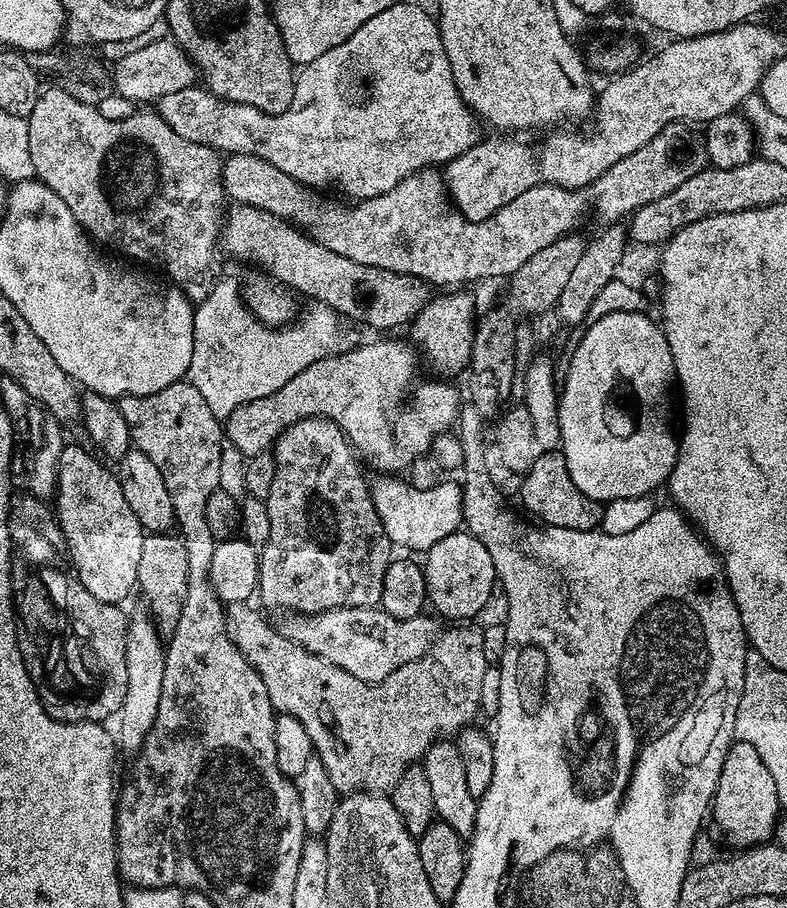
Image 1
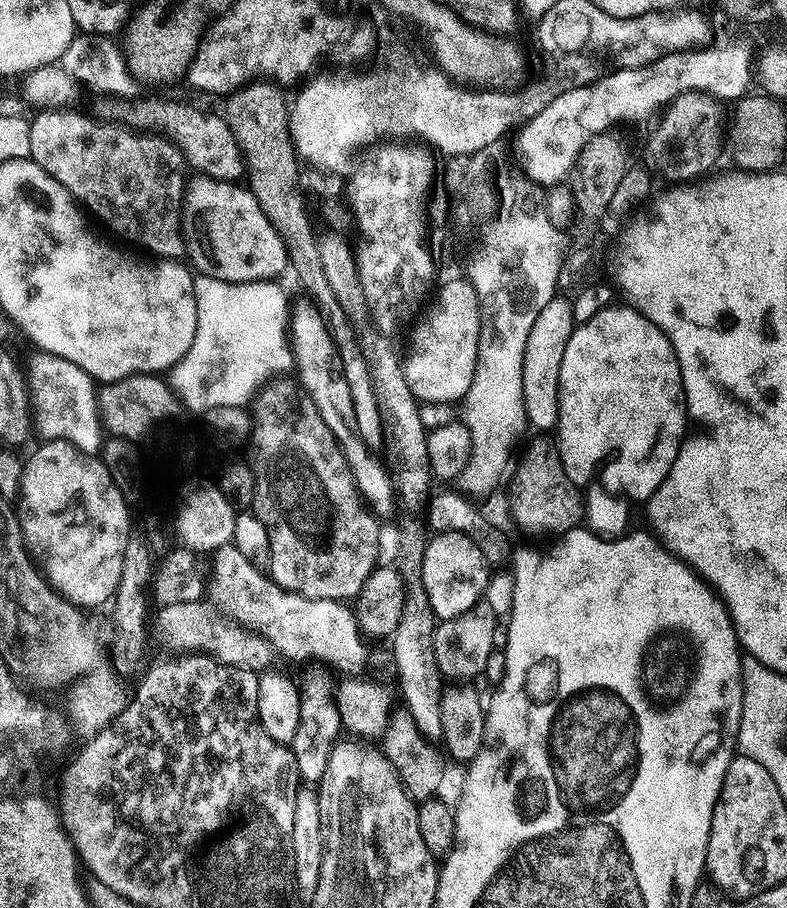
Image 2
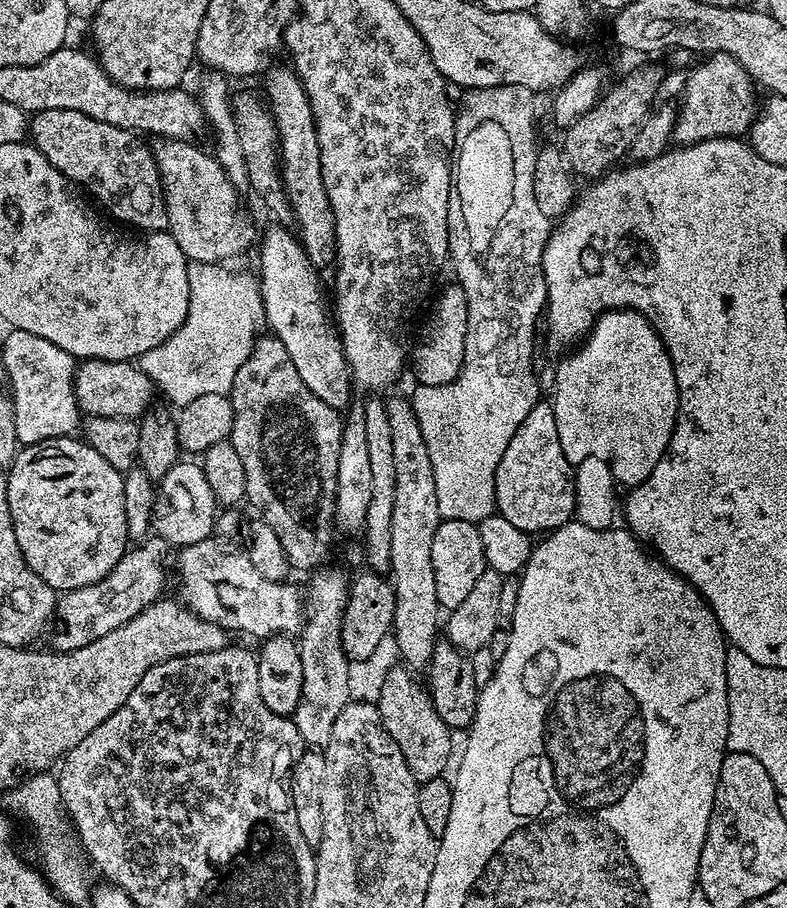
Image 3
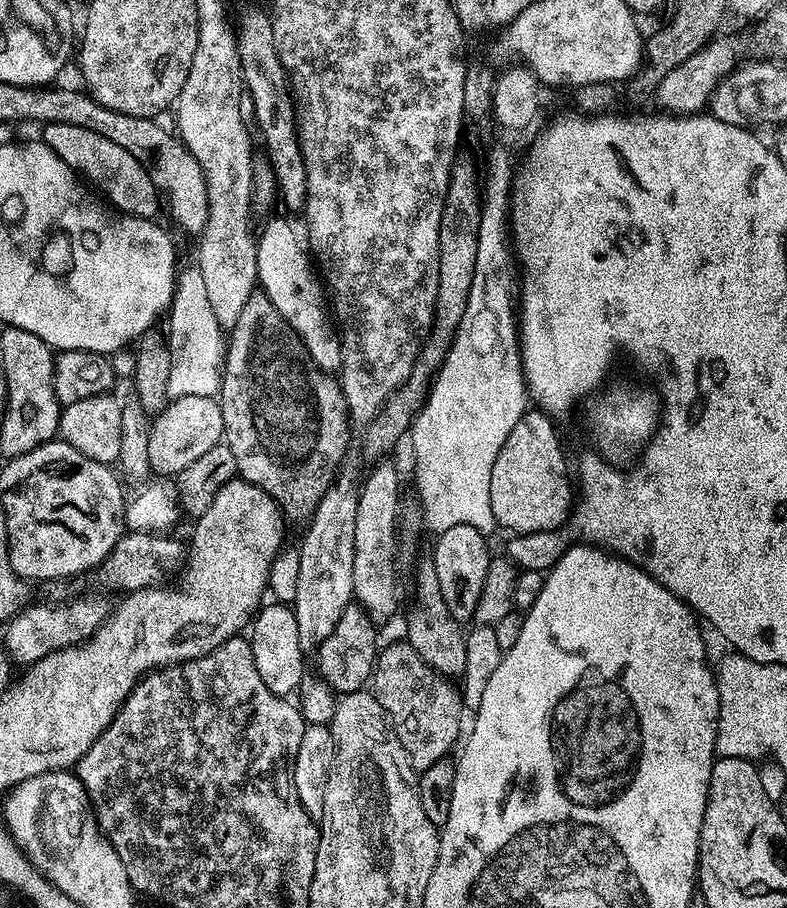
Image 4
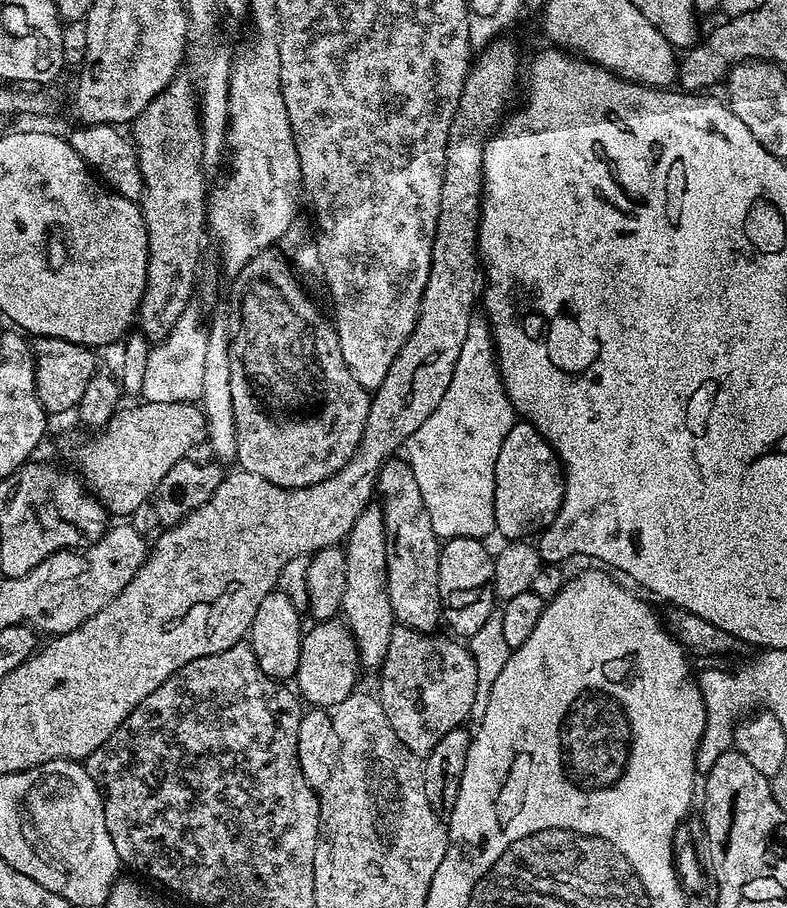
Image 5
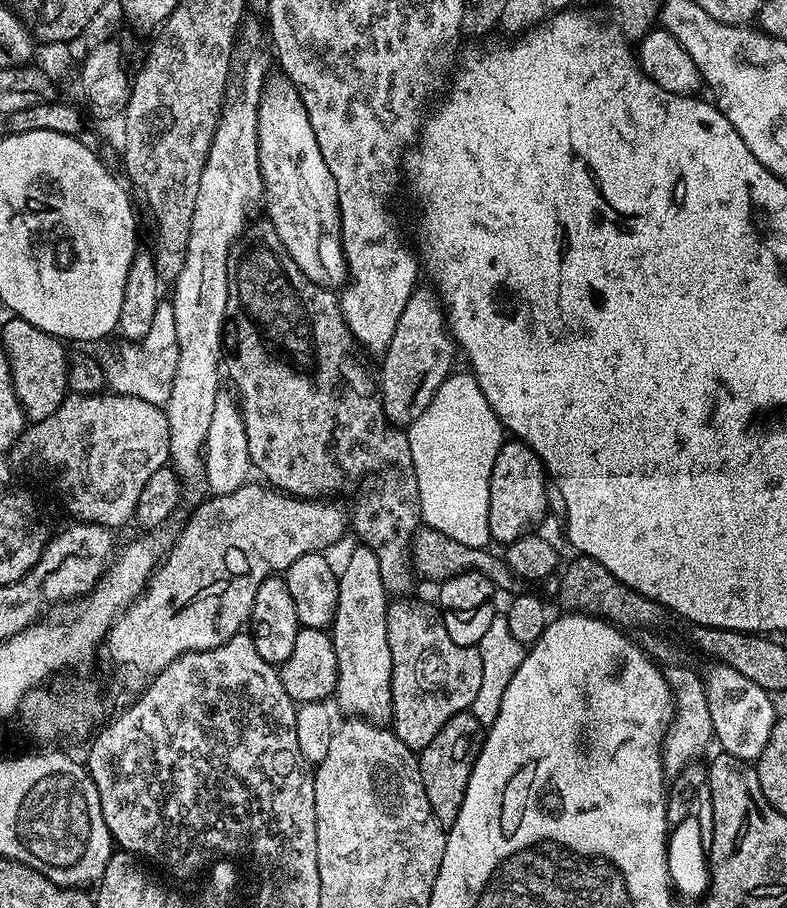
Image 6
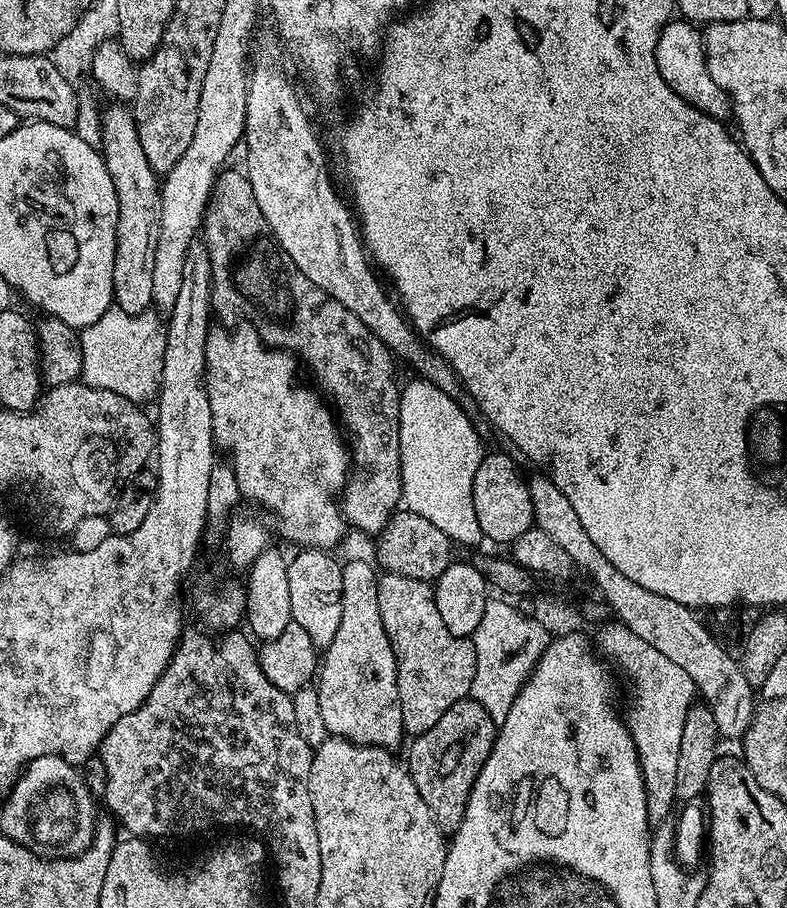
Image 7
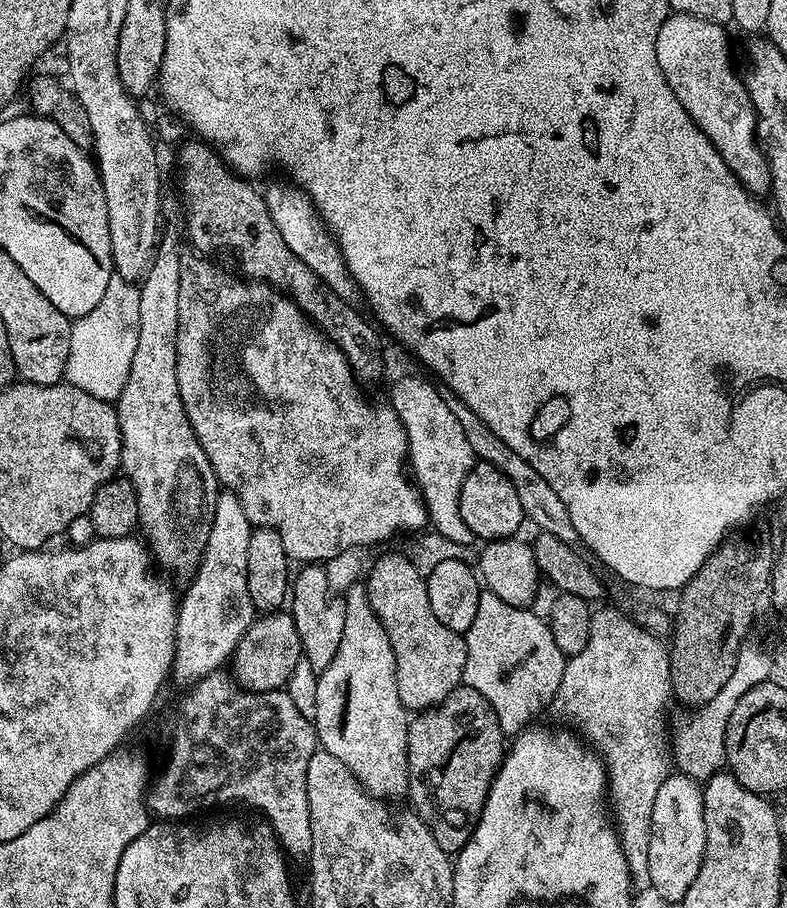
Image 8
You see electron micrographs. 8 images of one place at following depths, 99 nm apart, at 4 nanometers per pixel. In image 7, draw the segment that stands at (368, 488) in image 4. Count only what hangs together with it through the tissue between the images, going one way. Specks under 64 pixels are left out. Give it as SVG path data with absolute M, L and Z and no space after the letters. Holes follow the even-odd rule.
M352 560L342 567L342 622L334 642L323 649L322 663L318 668L318 702L322 705L322 718L326 722L329 737L341 736L355 744L374 744L378 748L396 750L406 740L402 722L402 706L398 698L398 678L396 677L396 659L386 638L382 626L382 614L378 614L378 568L375 563L364 560Z

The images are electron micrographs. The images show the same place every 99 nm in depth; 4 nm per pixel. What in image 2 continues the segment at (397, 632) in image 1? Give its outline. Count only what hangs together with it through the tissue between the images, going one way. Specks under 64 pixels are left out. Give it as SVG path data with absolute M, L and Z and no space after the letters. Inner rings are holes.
M233 543L216 550L214 559L216 559L215 602L238 623L266 638L279 655L281 652L288 660L321 660L322 663L344 672L340 674L364 672L362 670L368 660L369 641L360 629L355 611L347 603L338 600L315 600L297 592L286 591L274 583L271 576L261 571L257 565L250 563L242 554L242 550L238 550Z

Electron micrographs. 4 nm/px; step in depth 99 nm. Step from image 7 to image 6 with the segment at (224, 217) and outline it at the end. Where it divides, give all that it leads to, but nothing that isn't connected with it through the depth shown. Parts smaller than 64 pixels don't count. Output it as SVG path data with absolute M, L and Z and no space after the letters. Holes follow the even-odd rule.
M261 218L260 221L255 224L255 222L249 223L247 225L246 231L241 235L240 239L233 244L231 250L228 252L228 301L226 302L226 320L230 325L230 340L232 336L232 357L227 357L226 360L226 376L232 379L231 387L235 389L238 393L238 403L240 405L240 412L244 416L244 425L246 426L246 438L248 439L248 445L250 446L250 458L252 459L252 467L258 473L261 472L263 479L267 481L271 487L281 491L286 492L290 496L299 496L301 498L328 498L331 497L331 492L341 492L344 496L352 496L352 512L350 508L350 528L354 533L356 531L356 536L361 545L370 550L374 550L374 558L378 558L378 570L382 570L382 582L384 583L384 589L388 591L393 597L400 598L405 594L411 593L408 592L412 588L412 580L414 581L414 571L410 563L410 545L413 538L413 533L416 532L418 528L421 527L422 521L420 518L420 499L418 498L418 478L414 474L414 466L412 465L412 459L410 458L410 442L408 441L408 433L403 427L393 426L389 424L388 419L384 416L384 407L380 401L380 389L378 387L377 381L374 379L373 373L372 376L368 373L368 368L363 364L362 361L356 357L356 352L358 353L358 345L355 340L353 340L350 330L346 326L346 322L342 318L342 310L340 309L340 301L338 299L337 293L331 288L323 288L318 286L314 282L310 282L310 278L306 278L306 274L302 274L302 270L298 270L298 266L294 262L294 258L290 258L290 254L282 246L282 242L278 238L278 234L274 230L272 221L267 218Z

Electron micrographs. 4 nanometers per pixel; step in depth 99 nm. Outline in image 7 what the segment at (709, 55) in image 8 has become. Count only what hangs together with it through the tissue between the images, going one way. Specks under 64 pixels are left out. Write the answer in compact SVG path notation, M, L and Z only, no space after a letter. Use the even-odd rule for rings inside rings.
M683 18L669 20L660 31L660 37L656 43L656 61L658 62L658 74L666 78L666 86L670 86L674 94L690 102L690 106L702 110L707 116L724 118L729 115L728 94L710 76L708 59L704 53L704 37L695 23Z

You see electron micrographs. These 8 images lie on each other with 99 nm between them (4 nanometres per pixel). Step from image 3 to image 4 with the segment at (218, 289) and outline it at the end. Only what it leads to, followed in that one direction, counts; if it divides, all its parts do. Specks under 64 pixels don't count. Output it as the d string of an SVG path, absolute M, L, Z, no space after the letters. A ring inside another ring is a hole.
M189 266L185 272L183 269L177 275L174 311L167 320L166 339L168 348L172 351L169 397L216 396L220 391L222 365L226 355L226 336L218 318L214 318L214 310L210 310L210 302L206 299L206 285L202 282L199 268Z

